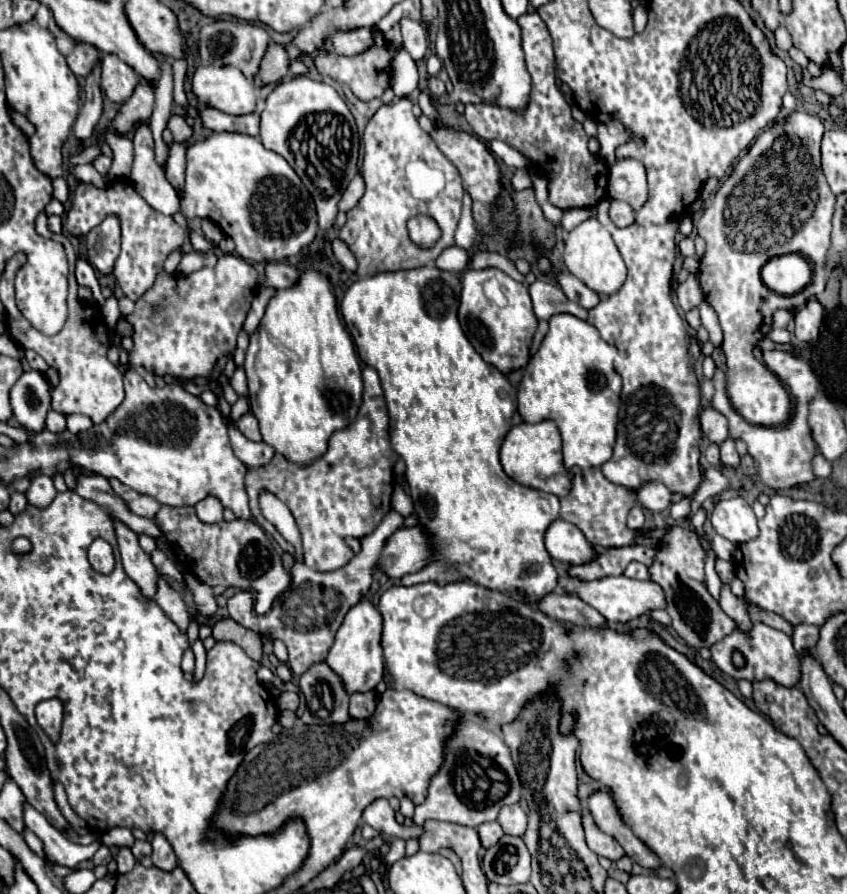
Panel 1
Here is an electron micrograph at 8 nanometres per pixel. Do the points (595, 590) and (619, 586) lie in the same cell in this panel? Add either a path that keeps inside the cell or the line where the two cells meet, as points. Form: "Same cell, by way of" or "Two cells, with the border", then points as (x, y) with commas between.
Same cell, by way of (607, 585)

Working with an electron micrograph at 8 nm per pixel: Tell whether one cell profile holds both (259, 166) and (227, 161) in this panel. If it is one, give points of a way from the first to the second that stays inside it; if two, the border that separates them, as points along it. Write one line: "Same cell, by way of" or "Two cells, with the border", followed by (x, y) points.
Same cell, by way of (243, 160)

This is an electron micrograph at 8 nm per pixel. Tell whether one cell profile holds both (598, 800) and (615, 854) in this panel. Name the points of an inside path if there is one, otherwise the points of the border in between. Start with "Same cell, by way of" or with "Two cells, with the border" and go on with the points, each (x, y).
Two cells, with the border (583, 807), (590, 811), (595, 825), (600, 830), (603, 830), (603, 833), (611, 835), (623, 847), (626, 856)

